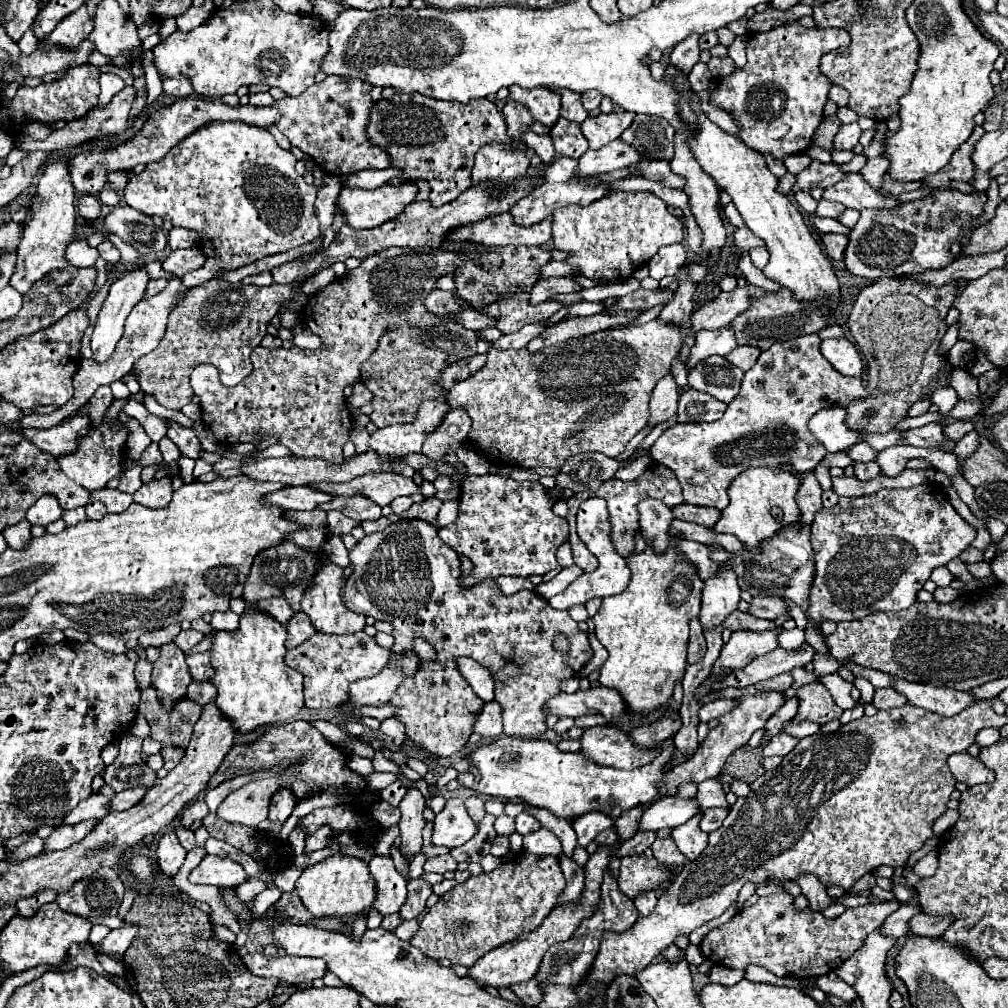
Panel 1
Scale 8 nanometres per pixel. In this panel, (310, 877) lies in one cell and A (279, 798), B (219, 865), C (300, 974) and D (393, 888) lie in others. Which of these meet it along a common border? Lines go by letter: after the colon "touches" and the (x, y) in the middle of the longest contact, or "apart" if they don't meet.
A: apart
B: apart
C: apart
D: touches (373, 883)

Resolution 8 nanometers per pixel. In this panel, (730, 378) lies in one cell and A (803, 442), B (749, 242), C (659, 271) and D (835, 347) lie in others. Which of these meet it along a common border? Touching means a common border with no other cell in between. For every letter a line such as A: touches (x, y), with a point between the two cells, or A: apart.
A: touches (739, 388)
B: apart
C: apart
D: apart

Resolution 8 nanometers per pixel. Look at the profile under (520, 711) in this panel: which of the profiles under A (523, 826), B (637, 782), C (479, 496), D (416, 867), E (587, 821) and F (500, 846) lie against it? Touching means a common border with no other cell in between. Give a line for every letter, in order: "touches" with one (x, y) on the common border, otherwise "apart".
A: apart
B: touches (523, 737)
C: touches (472, 586)
D: apart
E: apart
F: apart

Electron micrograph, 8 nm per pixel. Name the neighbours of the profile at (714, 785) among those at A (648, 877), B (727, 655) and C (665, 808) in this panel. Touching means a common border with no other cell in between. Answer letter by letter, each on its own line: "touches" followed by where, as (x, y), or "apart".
A: apart
B: apart
C: touches (698, 802)

